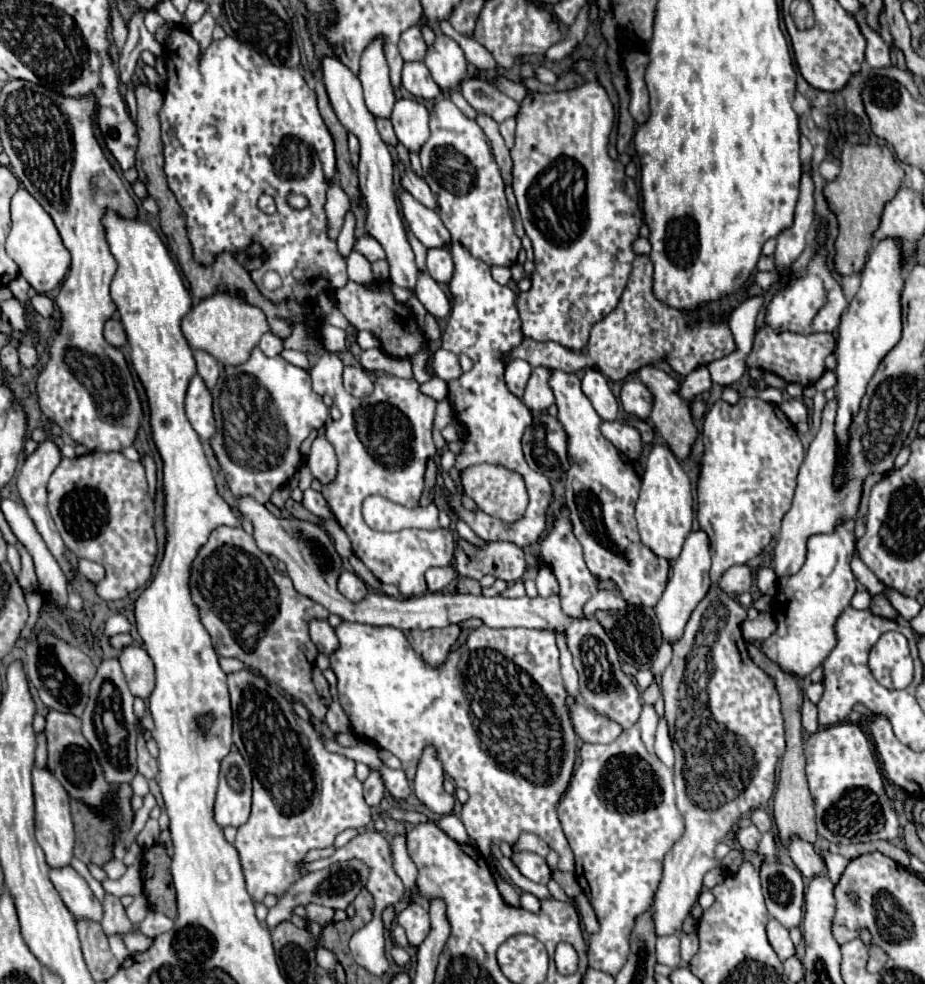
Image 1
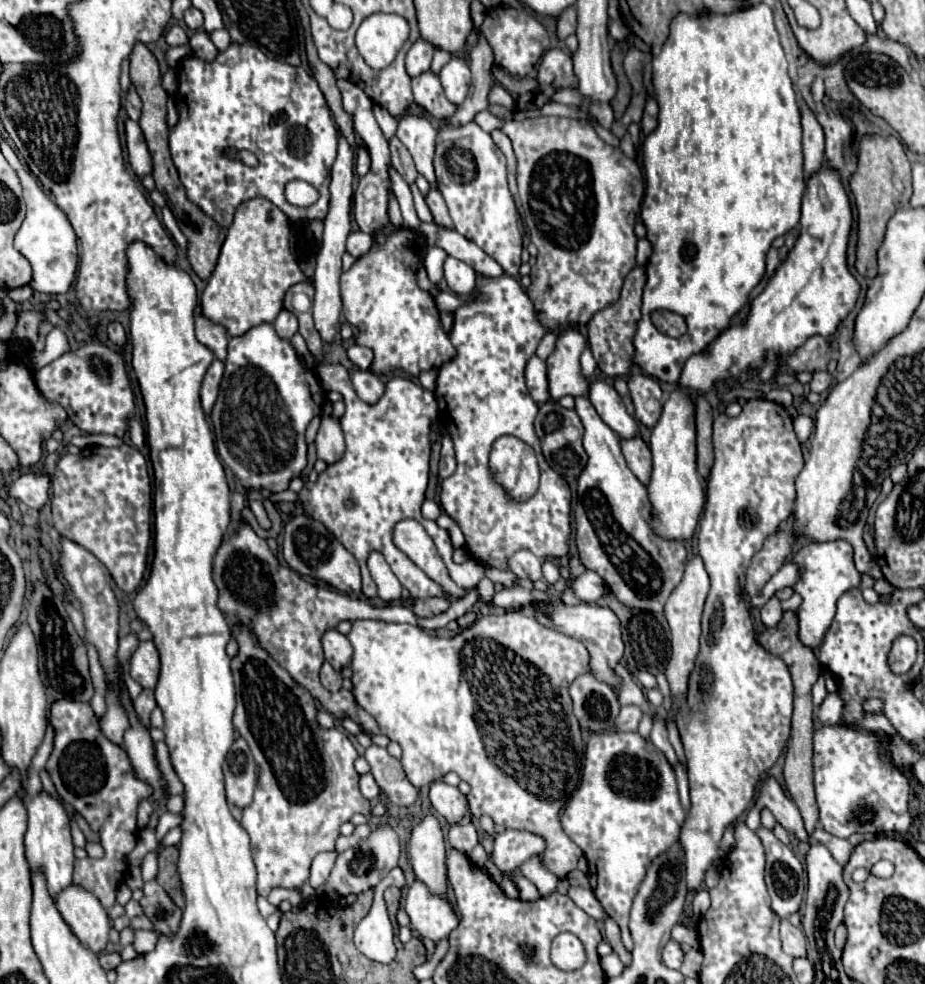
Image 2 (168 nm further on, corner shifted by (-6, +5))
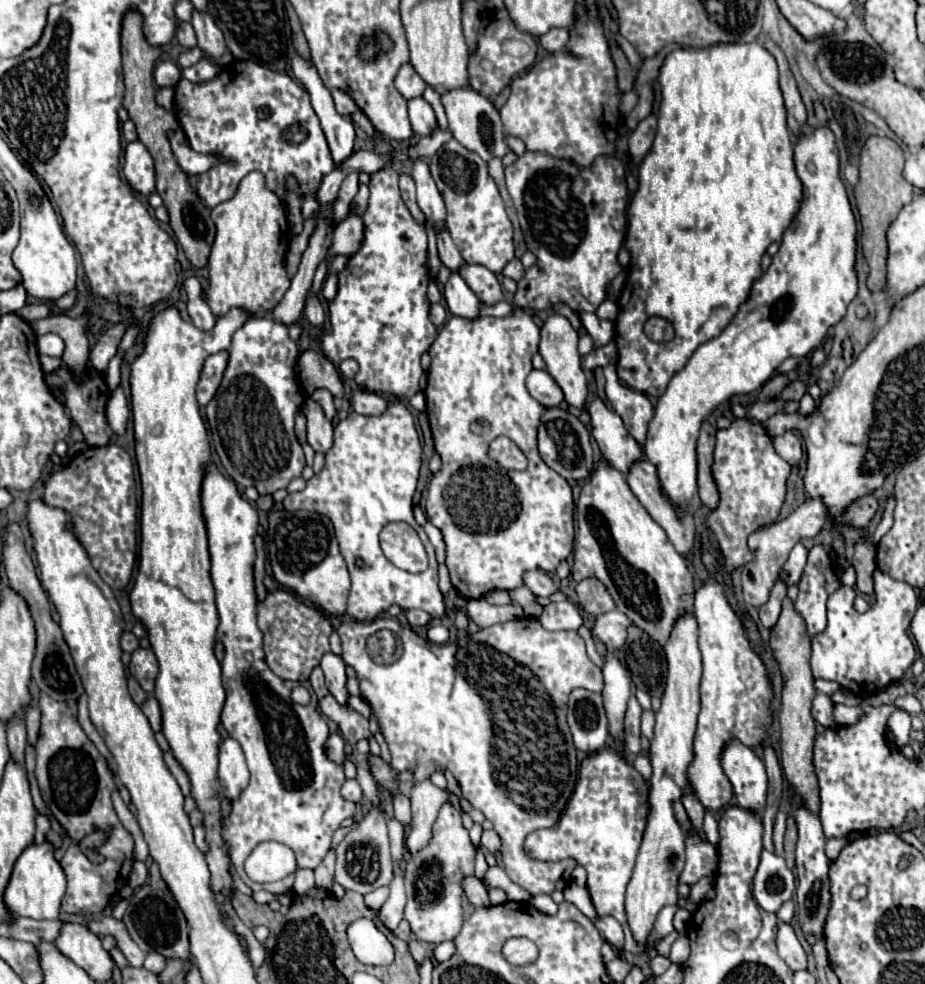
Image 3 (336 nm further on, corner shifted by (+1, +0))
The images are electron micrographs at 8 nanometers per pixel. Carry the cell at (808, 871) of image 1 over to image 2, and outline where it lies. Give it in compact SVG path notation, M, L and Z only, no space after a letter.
M767 775L757 791L757 799L755 799L755 805L751 807L751 811L747 813L747 827L757 831L759 829L759 813L761 809L769 809L775 819L789 831L789 833L795 833L799 837L799 841L809 841L809 835L803 827L803 819L799 815L799 809L797 805L789 799L789 795L783 791L783 787L779 785L779 781L771 775Z

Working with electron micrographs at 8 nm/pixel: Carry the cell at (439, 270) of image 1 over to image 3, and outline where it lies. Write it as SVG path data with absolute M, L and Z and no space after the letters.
M456 272L450 274L448 282L444 284L444 298L450 314L462 316L462 318L478 318L480 300L468 288L468 284L462 280L460 274Z

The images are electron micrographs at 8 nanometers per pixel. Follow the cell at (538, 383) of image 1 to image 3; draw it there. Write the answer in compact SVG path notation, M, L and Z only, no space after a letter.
M550 314L548 320L542 326L542 340L540 340L540 354L546 362L546 372L554 378L554 382L560 388L568 388L574 396L566 396L570 400L570 404L582 408L586 402L586 376L582 372L580 366L580 356L578 356L578 332L572 328L572 324L568 322L568 318L564 318L562 314Z

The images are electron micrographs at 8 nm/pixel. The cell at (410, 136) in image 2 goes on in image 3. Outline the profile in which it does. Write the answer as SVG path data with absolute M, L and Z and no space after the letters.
M422 158L412 160L412 178L414 178L416 190L418 190L418 206L424 212L426 220L434 222L434 228L438 230L440 222L444 222L444 218L446 218L444 202L430 176L428 164Z

